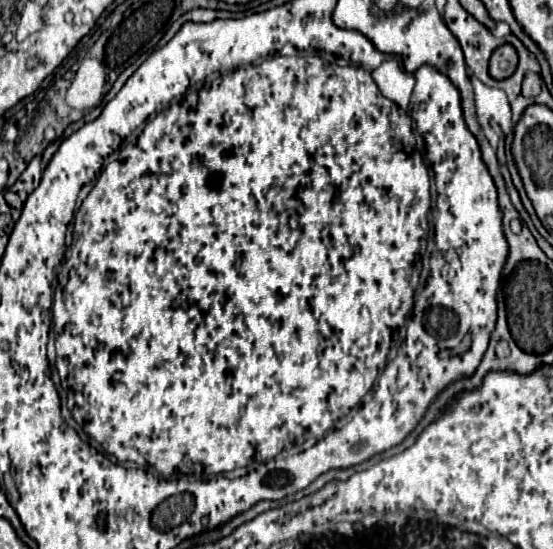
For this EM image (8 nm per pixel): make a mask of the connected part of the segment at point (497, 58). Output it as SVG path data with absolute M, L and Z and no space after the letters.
M504 44L496 48L490 56L490 76L494 80L504 80L512 76L512 72L516 70L516 64L518 64L516 50L510 44Z

